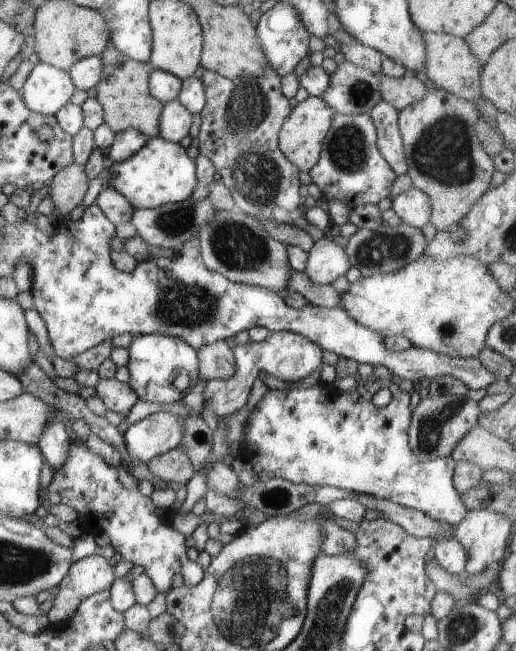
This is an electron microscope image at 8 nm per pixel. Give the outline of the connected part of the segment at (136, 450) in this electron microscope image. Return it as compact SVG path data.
M157 412L135 422L124 435L124 450L130 460L148 464L158 456L180 446L186 428L179 415L172 412Z

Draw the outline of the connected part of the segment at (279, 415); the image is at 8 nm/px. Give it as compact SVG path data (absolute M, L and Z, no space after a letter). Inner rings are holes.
M366 377L359 379L358 386L351 392L324 383L310 388L269 390L247 418L248 428L239 457L252 465L260 482L280 477L296 484L346 489L419 510L434 520L455 526L468 514L468 508L454 488L453 472L457 462L451 456L422 462L412 452L408 442L413 412L408 407L410 398L412 394L402 391L390 379L377 378L370 382ZM382 388L390 390L392 400L387 406L378 408L372 403L372 396Z

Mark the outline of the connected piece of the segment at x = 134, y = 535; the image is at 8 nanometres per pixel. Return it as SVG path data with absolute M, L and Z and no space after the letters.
M70 440L70 450L66 456L66 464L62 464L62 468L58 468L58 472L54 471L53 480L50 485L40 490L40 504L50 510L56 504L66 504L77 513L77 522L83 526L85 530L93 531L95 534L105 533L110 539L110 544L114 550L122 555L122 560L132 562L132 564L141 566L144 574L150 578L150 582L154 584L154 588L163 594L172 590L172 580L176 574L182 574L186 585L194 586L202 582L204 576L204 568L201 568L196 561L190 561L186 556L186 537L173 528L172 523L162 520L156 514L155 504L149 497L140 493L138 484L140 480L136 480L132 476L130 464L118 464L118 468L110 466L102 456L94 454L85 442L80 440Z

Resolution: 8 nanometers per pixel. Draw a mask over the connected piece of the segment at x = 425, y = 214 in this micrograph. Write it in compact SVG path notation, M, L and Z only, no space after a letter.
M416 188L402 192L391 199L391 209L402 223L421 229L431 217L431 202L425 192Z

